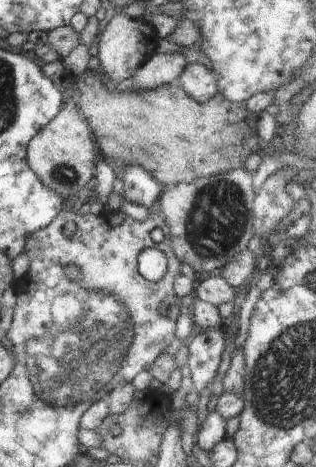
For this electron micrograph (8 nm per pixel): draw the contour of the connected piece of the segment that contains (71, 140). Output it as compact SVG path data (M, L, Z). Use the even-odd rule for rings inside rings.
M71 104L64 105L27 146L27 161L32 172L46 188L54 190L66 205L76 204L76 194L95 176L98 159L99 153L90 127Z

